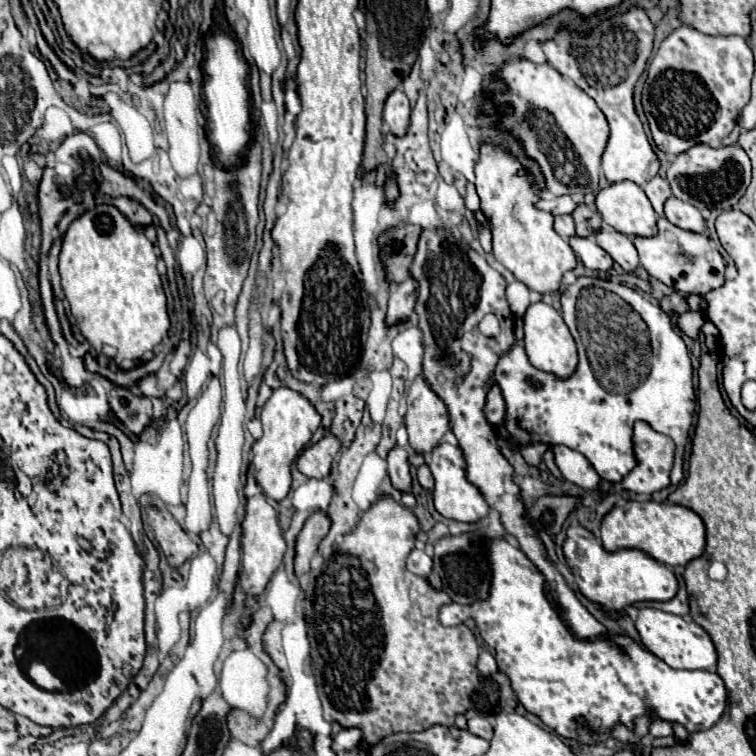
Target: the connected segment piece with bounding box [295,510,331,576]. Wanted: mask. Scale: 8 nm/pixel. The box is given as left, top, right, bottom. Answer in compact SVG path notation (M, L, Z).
M319 510L311 514L297 536L295 542L295 574L307 574L313 556L319 552L319 542L327 536L331 528L331 518L327 510Z

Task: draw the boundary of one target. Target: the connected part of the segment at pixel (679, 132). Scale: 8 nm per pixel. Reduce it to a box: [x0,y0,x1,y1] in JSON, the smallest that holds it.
[643,26,753,154]

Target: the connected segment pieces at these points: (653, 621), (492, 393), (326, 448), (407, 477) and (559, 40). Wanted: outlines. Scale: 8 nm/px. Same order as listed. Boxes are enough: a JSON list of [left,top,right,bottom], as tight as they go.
[[635,608,717,670],[485,384,505,426],[297,434,341,480],[387,444,411,490],[539,6,659,186]]

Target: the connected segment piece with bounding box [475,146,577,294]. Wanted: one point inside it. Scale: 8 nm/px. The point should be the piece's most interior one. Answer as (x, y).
(524, 241)

